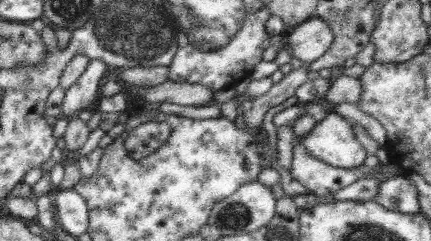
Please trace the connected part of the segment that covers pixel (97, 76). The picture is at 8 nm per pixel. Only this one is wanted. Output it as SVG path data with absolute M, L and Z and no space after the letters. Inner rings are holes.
M92 59L78 81L66 91L62 104L61 117L73 118L82 110L88 109L96 101L100 89L100 79L111 75L112 67L99 59Z

